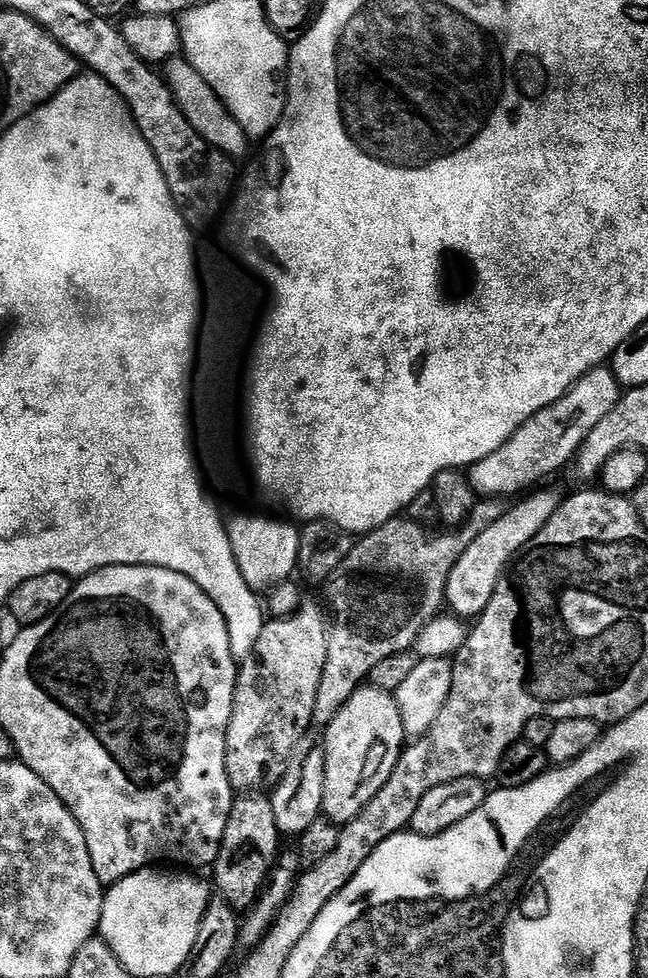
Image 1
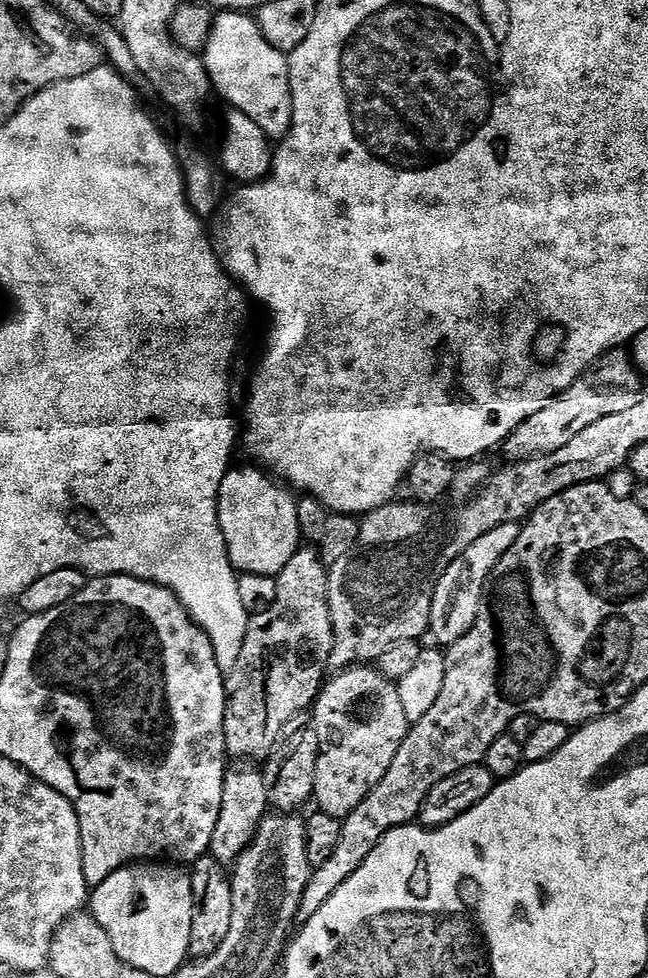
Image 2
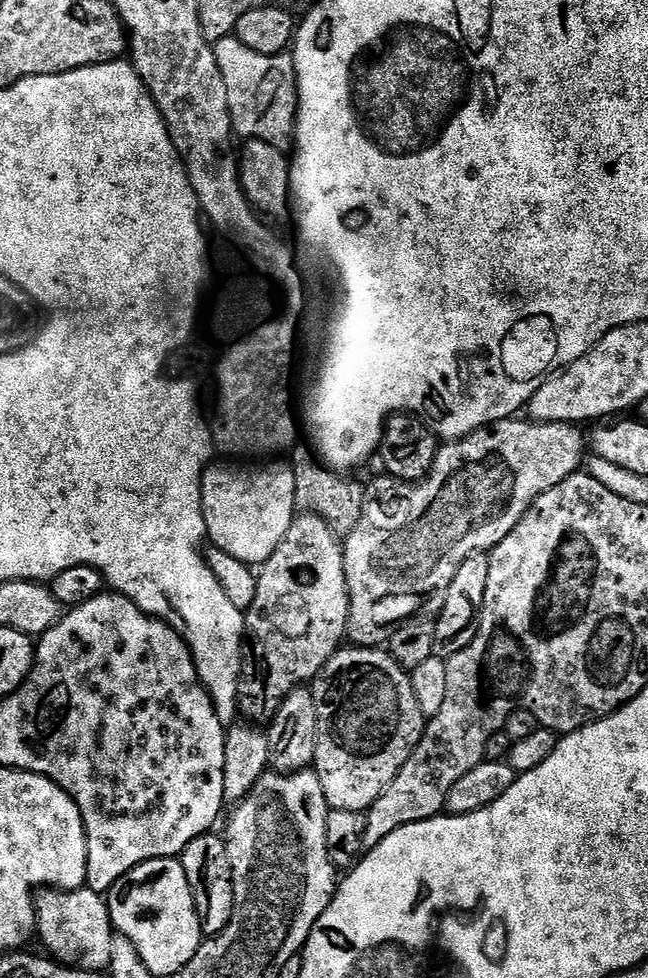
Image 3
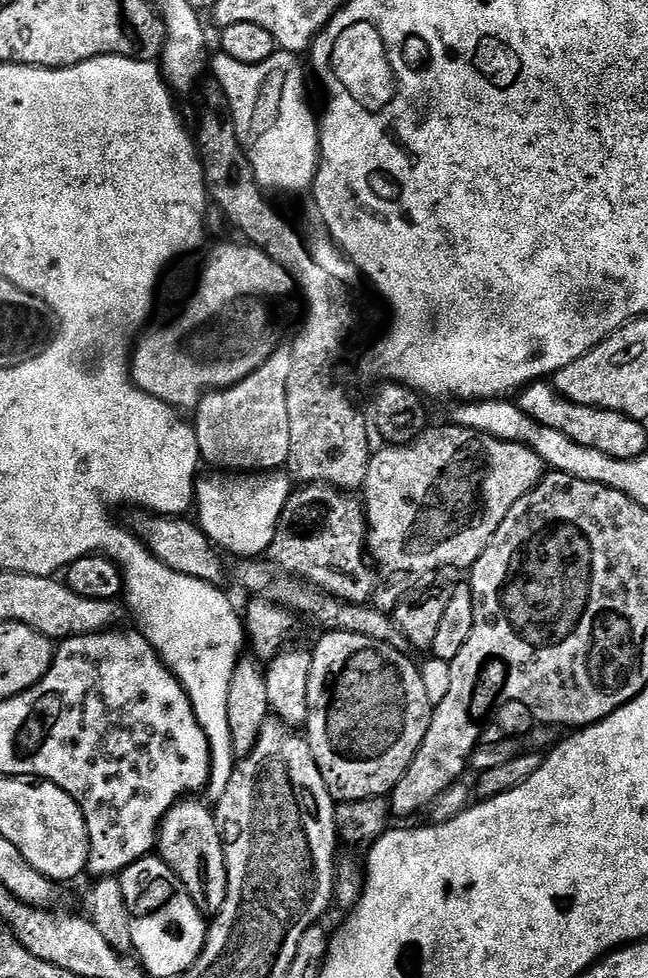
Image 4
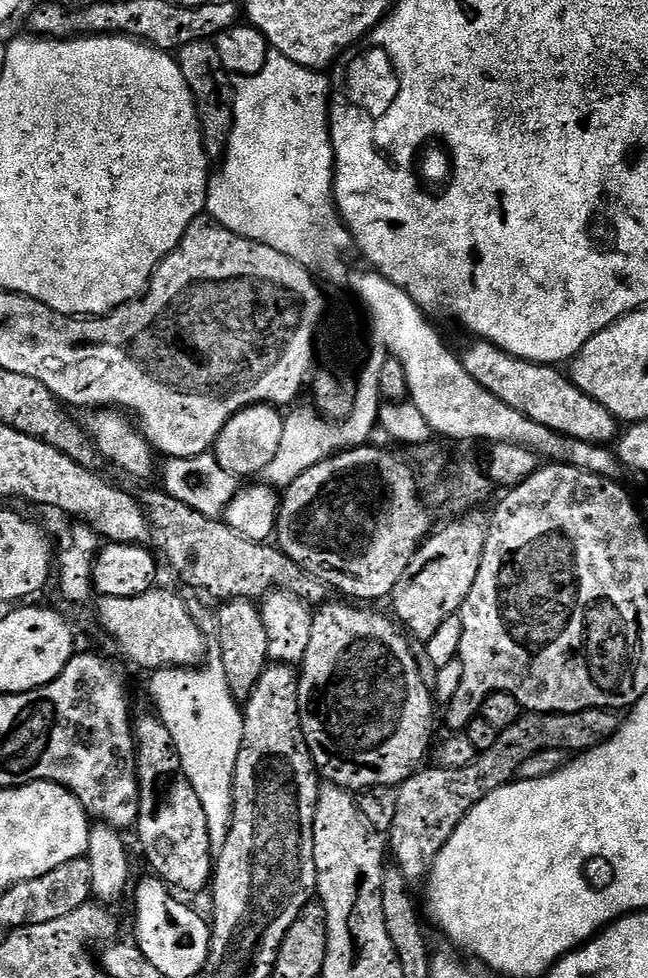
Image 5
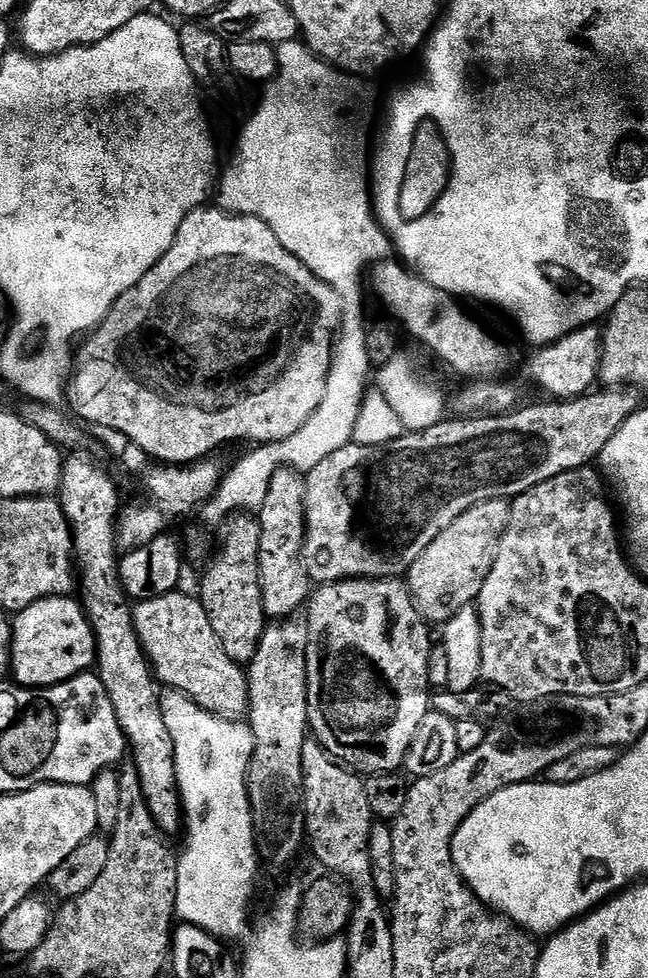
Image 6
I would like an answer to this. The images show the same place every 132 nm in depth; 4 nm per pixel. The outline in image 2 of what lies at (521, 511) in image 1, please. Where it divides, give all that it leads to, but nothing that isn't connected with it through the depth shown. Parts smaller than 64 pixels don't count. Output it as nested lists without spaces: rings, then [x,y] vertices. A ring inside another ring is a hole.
[[[513,522],[494,526],[490,534],[482,534],[474,546],[466,546],[466,550],[453,562],[442,574],[440,585],[436,587],[434,594],[434,606],[432,607],[431,639],[436,639],[440,646],[457,644],[476,624],[480,617],[480,609],[484,606],[486,589],[493,579],[498,562],[518,542],[521,525]],[[489,579],[489,580],[488,580]]]

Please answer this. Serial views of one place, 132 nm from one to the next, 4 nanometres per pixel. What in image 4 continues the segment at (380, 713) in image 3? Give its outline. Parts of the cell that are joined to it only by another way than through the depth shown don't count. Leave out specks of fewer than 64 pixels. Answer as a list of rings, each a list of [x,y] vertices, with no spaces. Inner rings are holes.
[[[353,632],[323,633],[324,637],[317,642],[316,648],[311,649],[312,665],[310,666],[310,710],[306,725],[306,739],[310,750],[314,754],[314,762],[318,762],[318,770],[330,790],[332,799],[337,802],[345,800],[365,800],[371,796],[387,797],[394,785],[406,774],[406,770],[414,762],[414,754],[418,754],[418,746],[422,746],[422,738],[426,738],[426,730],[430,730],[433,704],[426,694],[426,685],[422,683],[422,674],[417,661],[411,660],[411,655],[398,651],[394,646],[374,642],[374,638],[366,638],[362,634]]]

